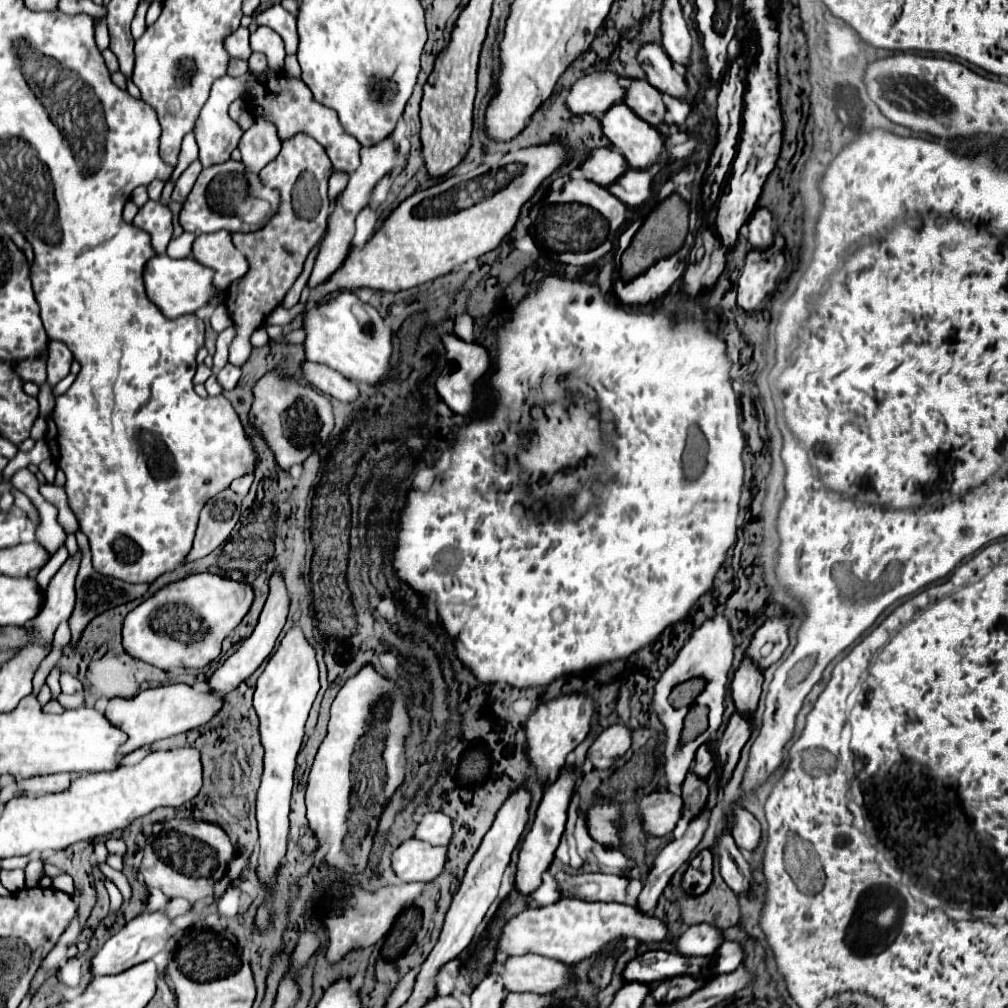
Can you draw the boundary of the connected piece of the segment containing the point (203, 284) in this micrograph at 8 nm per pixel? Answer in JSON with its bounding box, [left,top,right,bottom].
[145,254,225,318]

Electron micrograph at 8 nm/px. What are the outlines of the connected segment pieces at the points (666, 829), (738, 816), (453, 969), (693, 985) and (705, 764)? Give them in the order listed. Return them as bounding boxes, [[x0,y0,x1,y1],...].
[[641,790,683,836],[731,804,761,852],[437,958,461,996],[651,978,705,1002],[693,742,715,778]]

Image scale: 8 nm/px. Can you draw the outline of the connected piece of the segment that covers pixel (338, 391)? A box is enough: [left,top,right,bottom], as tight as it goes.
[303,362,361,402]

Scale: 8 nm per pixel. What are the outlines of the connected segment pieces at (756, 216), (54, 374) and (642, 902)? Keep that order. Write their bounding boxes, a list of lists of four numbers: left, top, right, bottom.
[[747,208,775,250],[47,342,73,388],[637,808,709,912]]

